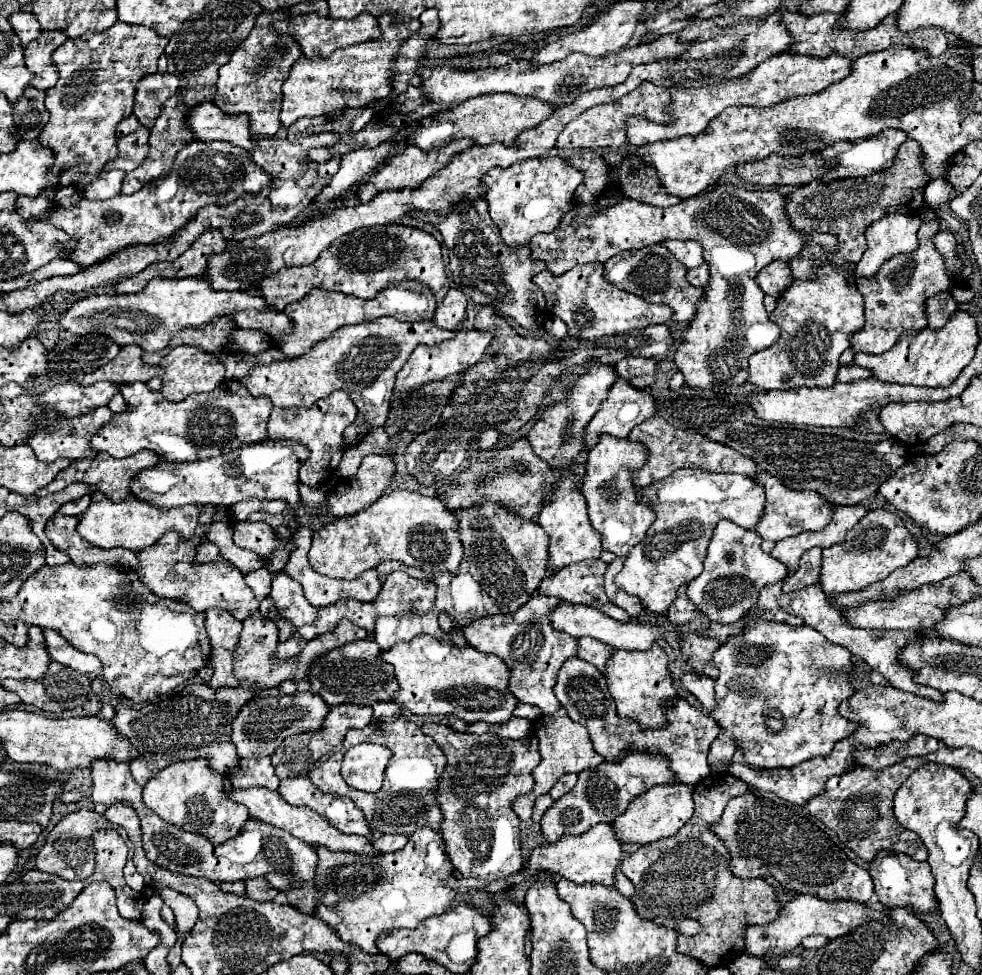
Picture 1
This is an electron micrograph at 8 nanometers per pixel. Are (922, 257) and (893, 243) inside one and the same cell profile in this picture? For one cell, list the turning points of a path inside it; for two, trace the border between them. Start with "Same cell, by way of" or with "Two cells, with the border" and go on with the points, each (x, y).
Two cells, with the border (854, 278), (875, 277), (880, 267), (885, 262), (888, 262), (888, 259), (899, 254), (908, 254), (915, 251), (919, 245), (917, 234), (923, 221)

